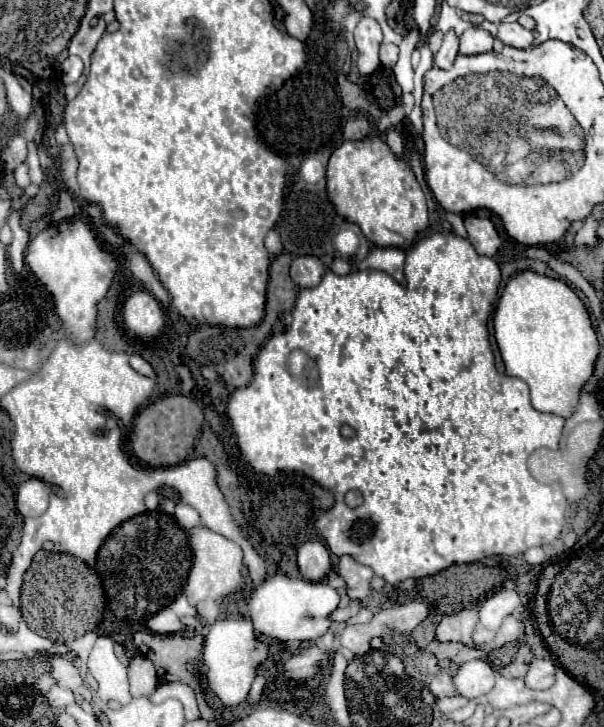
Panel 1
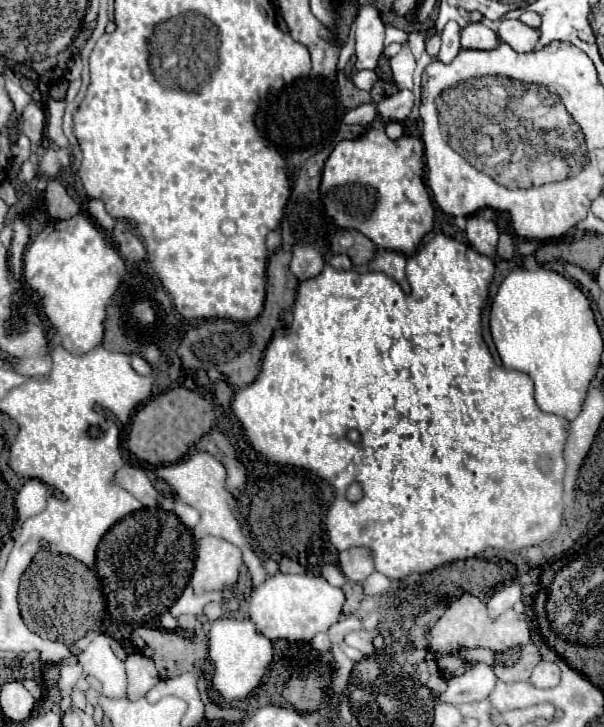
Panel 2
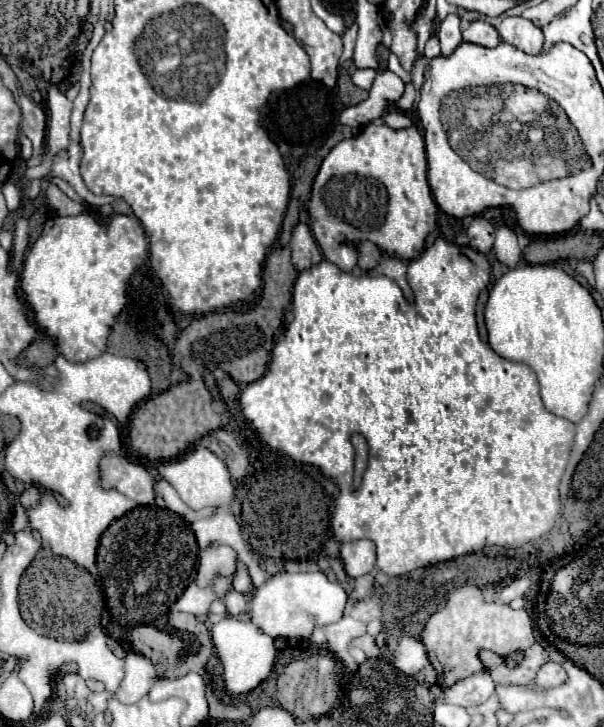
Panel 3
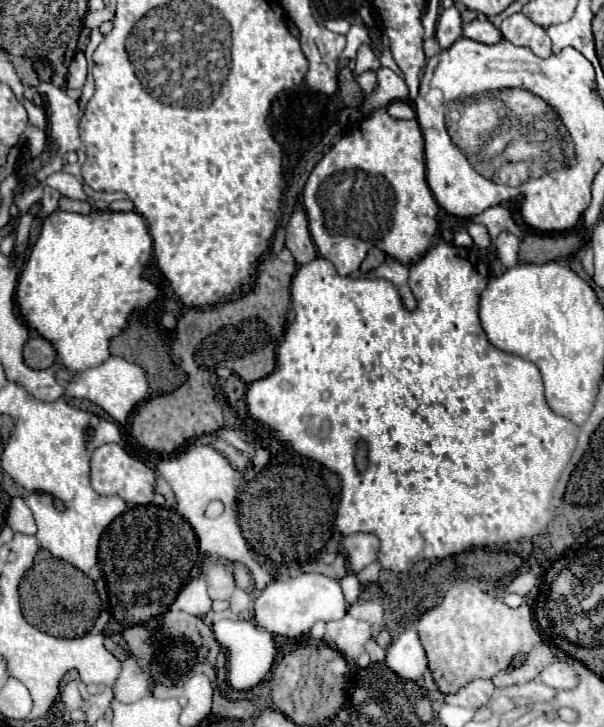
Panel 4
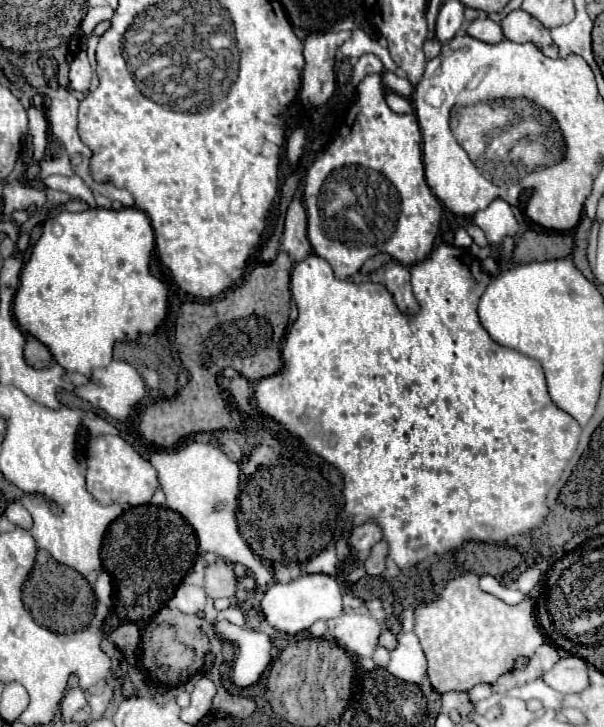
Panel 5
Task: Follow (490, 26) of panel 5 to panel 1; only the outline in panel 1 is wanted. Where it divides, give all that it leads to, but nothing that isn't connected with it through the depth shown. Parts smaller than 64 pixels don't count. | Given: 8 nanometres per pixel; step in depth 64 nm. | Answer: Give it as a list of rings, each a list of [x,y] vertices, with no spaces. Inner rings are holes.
[[[472,26],[460,36],[460,54],[474,56],[474,54],[492,52],[492,44],[494,44],[494,38],[486,30]]]

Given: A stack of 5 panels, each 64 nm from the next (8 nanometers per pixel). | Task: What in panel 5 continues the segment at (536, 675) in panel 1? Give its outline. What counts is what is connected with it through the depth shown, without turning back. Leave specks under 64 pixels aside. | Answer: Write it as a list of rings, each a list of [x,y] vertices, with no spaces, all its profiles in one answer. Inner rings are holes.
[[[568,656],[558,660],[554,668],[542,676],[542,680],[562,694],[574,694],[582,692],[588,686],[586,670],[588,664],[584,660],[580,660],[578,656]]]

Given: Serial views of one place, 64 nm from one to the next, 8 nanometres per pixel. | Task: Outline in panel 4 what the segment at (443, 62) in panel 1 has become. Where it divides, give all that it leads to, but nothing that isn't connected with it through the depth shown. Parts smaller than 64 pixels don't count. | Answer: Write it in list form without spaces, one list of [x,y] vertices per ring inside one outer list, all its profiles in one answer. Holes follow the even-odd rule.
[[[452,6],[448,10],[442,10],[436,24],[436,40],[440,42],[440,48],[442,50],[450,48],[460,36],[462,36],[462,22],[458,8]]]

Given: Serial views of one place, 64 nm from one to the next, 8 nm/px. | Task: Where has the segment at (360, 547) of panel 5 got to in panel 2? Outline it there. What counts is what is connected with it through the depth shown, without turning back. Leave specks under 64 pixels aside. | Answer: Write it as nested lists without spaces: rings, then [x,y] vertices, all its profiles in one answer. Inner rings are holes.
[[[350,548],[348,552],[340,552],[338,560],[340,560],[342,574],[350,582],[362,584],[374,572],[372,558],[368,556],[368,552],[364,552],[364,548]]]

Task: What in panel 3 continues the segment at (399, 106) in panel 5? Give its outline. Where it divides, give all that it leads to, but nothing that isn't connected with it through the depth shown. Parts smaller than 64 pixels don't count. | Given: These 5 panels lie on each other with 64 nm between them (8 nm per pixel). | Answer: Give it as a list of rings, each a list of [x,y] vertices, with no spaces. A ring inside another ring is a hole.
[[[386,112],[384,114],[384,122],[386,126],[390,126],[392,130],[402,130],[402,128],[408,128],[412,124],[412,118],[404,112]]]

